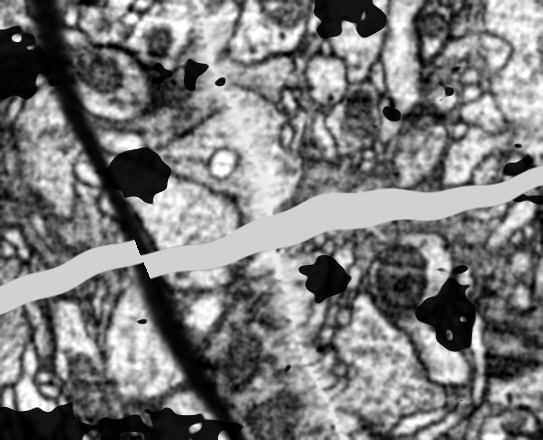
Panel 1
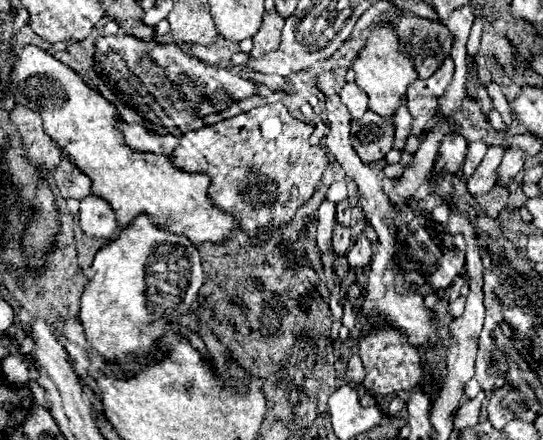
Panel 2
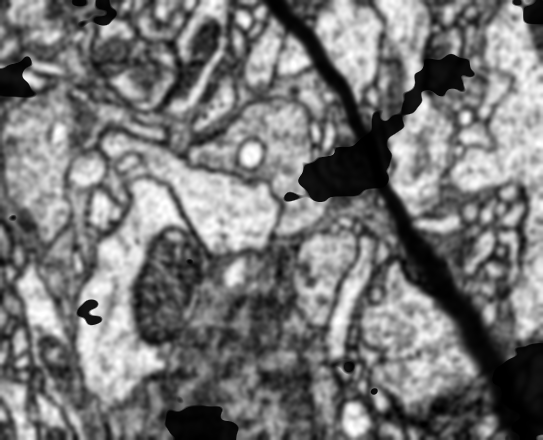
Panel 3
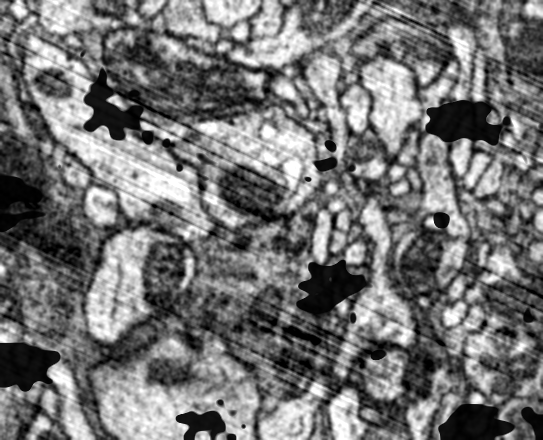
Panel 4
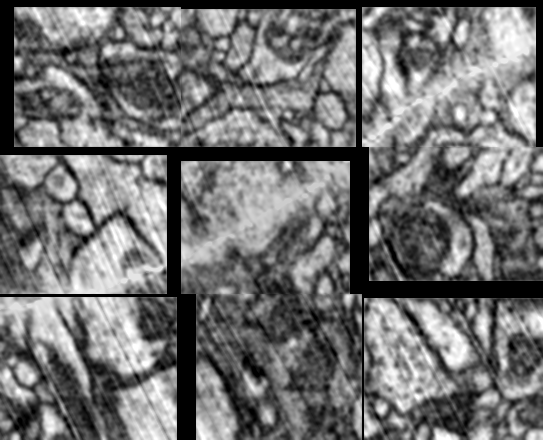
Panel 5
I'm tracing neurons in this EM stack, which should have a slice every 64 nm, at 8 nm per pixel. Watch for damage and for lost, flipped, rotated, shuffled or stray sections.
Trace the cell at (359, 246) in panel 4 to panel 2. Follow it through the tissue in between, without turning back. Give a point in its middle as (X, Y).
(362, 254)

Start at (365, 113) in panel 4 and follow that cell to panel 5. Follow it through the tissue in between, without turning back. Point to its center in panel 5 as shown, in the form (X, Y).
(330, 111)

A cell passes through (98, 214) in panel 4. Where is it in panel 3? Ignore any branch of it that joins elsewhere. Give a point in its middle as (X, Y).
(105, 214)

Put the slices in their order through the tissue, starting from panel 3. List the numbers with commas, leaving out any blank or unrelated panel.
3, 1, 5, 2, 4

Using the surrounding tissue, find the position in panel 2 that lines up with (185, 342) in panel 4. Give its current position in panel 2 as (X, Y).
(195, 344)

